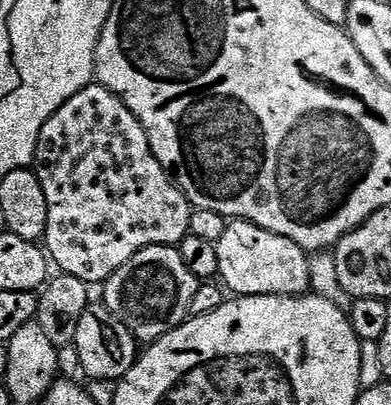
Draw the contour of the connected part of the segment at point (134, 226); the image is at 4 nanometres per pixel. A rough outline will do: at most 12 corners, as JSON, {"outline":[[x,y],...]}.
{"outline":[[103,84],[33,167],[59,273],[102,286],[190,235],[190,201]]}

